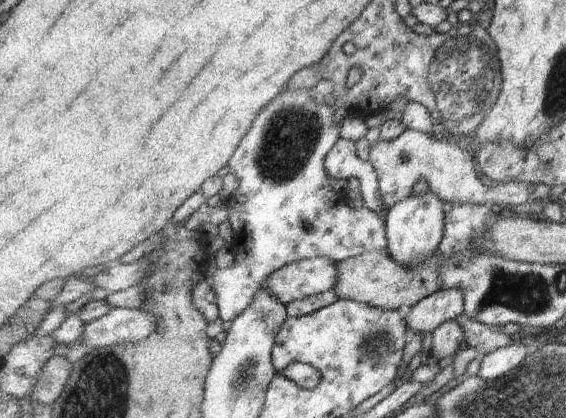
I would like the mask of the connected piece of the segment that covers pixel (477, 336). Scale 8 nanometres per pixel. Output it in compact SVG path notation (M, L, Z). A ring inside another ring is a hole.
M465 315L459 316L456 320L464 329L464 337L467 345L475 347L484 356L494 352L496 349L515 344L511 335L498 332L484 323L465 317Z

